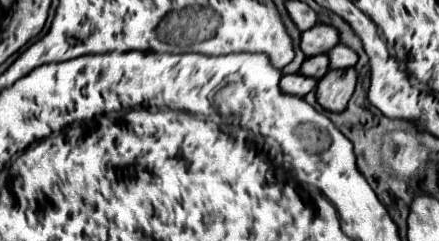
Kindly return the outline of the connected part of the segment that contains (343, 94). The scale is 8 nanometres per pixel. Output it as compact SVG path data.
M353 67L327 71L317 85L317 103L321 103L321 107L327 111L341 113L355 91L355 81L357 73Z

